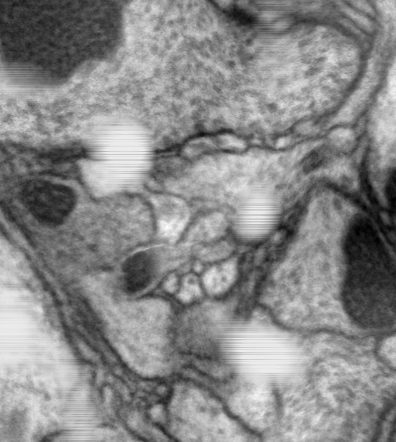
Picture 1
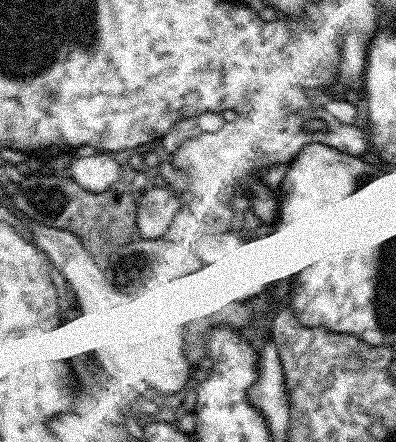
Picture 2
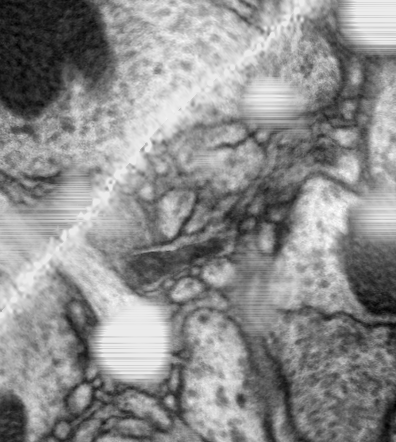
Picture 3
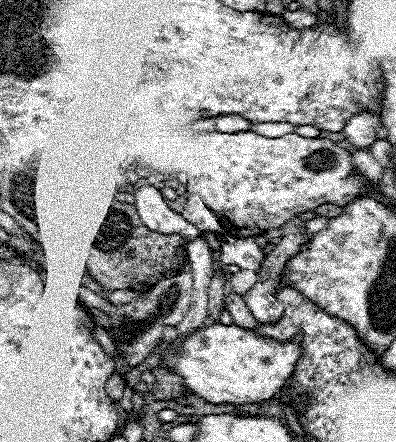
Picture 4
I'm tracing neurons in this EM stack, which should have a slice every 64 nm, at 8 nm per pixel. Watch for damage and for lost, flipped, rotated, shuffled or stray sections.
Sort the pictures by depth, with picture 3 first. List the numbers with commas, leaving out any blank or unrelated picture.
3, 2, 1, 4

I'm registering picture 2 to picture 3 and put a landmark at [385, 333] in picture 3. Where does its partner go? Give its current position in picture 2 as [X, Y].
[387, 355]

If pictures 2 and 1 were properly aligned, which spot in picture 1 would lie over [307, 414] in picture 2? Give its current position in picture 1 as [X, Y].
[300, 407]

